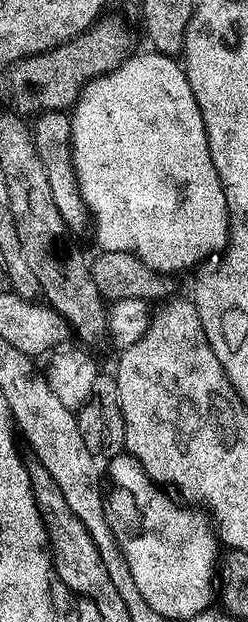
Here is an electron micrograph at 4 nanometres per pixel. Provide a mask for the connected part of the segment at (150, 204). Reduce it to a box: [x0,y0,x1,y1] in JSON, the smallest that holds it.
[68,50,230,274]

